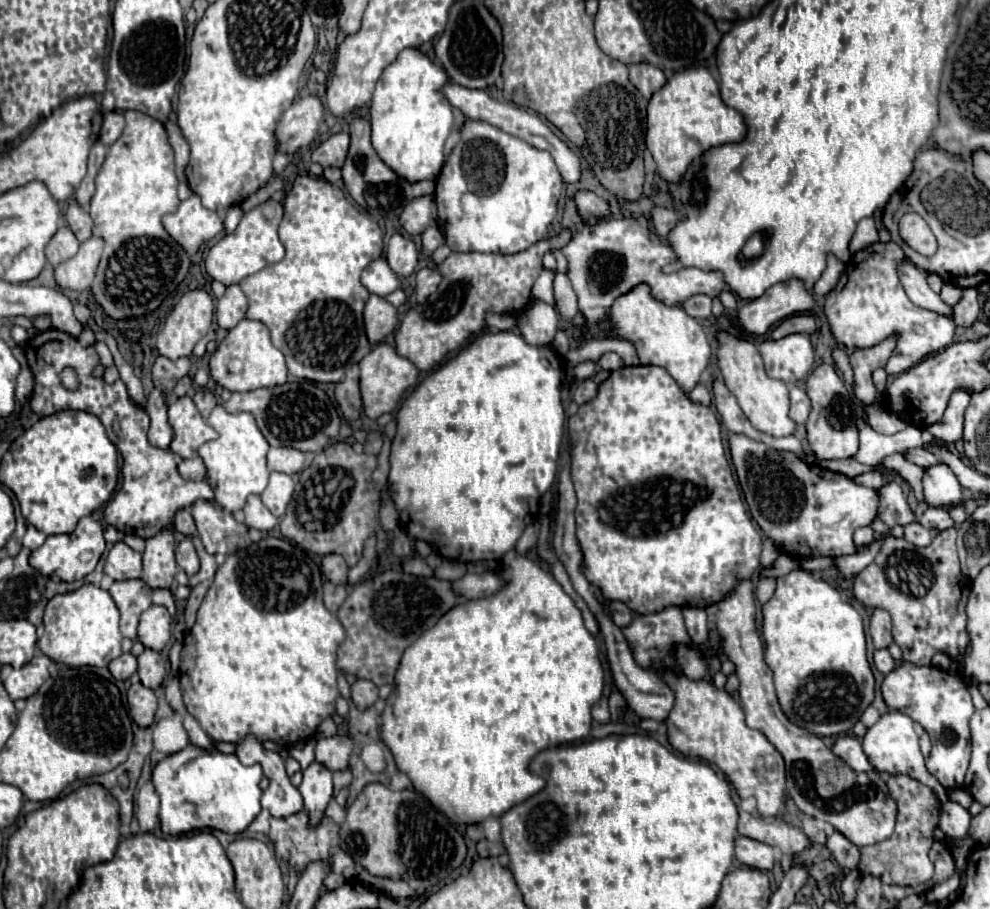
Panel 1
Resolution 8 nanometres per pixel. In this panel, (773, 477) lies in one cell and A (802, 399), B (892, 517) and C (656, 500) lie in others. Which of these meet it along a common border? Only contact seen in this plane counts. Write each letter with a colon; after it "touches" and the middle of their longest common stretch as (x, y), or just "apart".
A: apart
B: touches (879, 503)
C: touches (736, 479)

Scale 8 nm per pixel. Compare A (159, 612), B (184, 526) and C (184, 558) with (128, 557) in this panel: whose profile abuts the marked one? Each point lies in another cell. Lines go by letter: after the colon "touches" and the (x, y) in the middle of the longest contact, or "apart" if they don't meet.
A: apart
B: apart
C: apart

